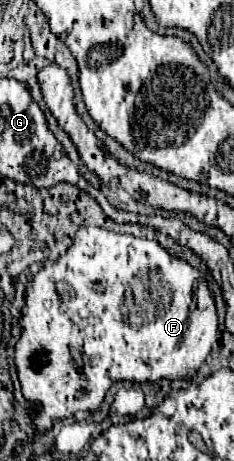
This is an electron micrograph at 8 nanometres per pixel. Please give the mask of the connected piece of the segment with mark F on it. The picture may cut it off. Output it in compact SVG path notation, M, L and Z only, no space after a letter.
M80 227L74 235L72 247L66 251L64 257L60 257L56 263L46 265L28 285L26 293L26 307L24 307L24 317L22 317L22 335L20 341L16 343L16 367L18 367L18 377L22 383L22 393L30 401L38 401L38 415L36 415L36 427L40 431L50 429L56 419L72 417L76 411L94 411L100 407L106 391L114 381L156 381L156 379L178 379L186 375L194 375L200 367L200 363L208 357L212 351L212 345L218 337L218 313L214 305L214 295L208 287L208 283L202 279L200 271L192 267L188 261L180 259L178 255L166 251L156 239L140 239L132 235L120 235L114 231L106 231L102 227Z

